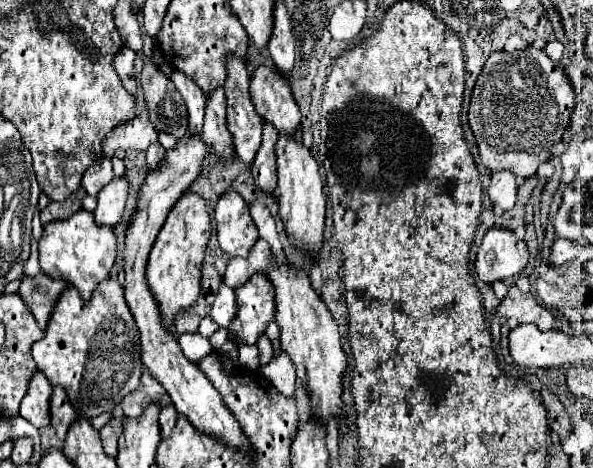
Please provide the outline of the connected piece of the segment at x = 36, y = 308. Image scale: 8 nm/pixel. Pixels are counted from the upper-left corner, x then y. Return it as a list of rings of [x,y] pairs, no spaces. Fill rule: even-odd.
[[[39,274],[35,278],[23,278],[19,294],[25,300],[25,304],[31,308],[41,330],[47,330],[47,322],[53,314],[53,308],[59,296],[63,294],[63,290],[67,288],[69,288],[67,282],[57,282],[47,274]]]

